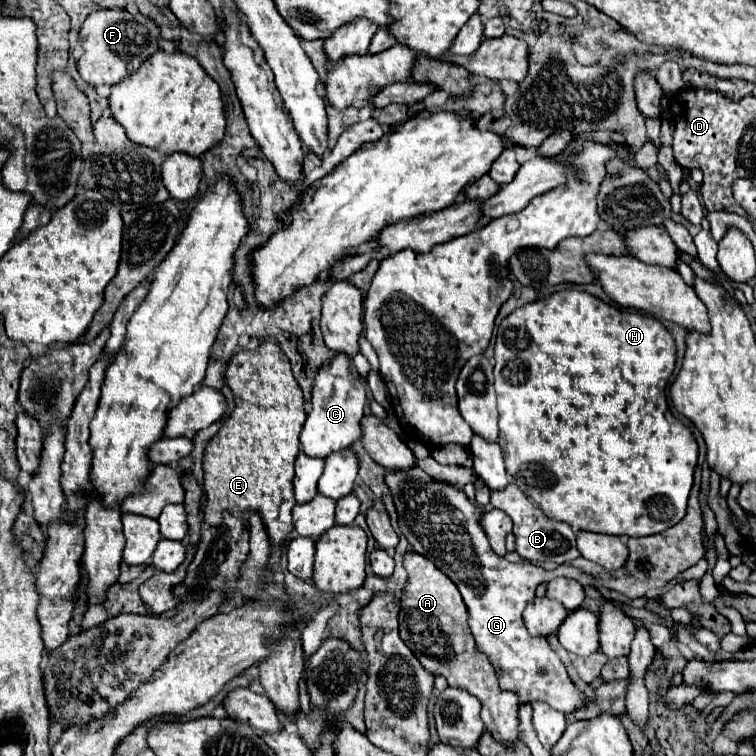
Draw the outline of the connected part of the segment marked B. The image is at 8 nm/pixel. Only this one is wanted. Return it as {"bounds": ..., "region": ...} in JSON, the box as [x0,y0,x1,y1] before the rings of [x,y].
{"bounds":[490,484,580,564],"region":[[[508,484],[504,490],[492,492],[490,504],[494,508],[506,512],[512,518],[512,522],[514,522],[514,536],[516,536],[516,552],[522,558],[526,558],[526,560],[548,560],[548,562],[556,562],[556,564],[566,564],[566,562],[572,562],[574,558],[580,556],[580,552],[576,548],[576,534],[574,534],[574,530],[566,522],[558,522],[558,520],[546,518],[542,514],[542,510],[536,508],[516,484]]]}

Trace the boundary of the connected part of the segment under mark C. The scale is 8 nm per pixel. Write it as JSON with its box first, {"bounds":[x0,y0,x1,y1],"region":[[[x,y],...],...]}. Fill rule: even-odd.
{"bounds":[300,354,368,458],"region":[[[338,354],[332,364],[322,368],[316,374],[314,390],[312,390],[312,410],[308,412],[306,424],[300,434],[302,450],[310,458],[326,458],[332,452],[338,452],[342,448],[348,448],[352,442],[362,438],[362,428],[360,428],[360,418],[364,416],[364,408],[368,404],[366,398],[366,388],[352,388],[352,374],[348,368],[348,360]]]}

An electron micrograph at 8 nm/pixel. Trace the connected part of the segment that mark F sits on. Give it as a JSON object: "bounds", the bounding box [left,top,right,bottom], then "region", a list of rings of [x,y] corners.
{"bounds":[76,10,158,88],"region":[[[126,10],[92,12],[80,28],[80,44],[84,48],[84,54],[78,58],[76,66],[82,80],[94,88],[100,84],[118,84],[120,80],[136,72],[138,66],[158,50],[158,36],[158,26],[142,14],[128,14]]]}

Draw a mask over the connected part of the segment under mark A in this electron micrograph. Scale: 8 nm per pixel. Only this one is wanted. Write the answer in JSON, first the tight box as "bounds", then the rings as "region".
{"bounds":[400,552,518,744],"region":[[[406,552],[404,568],[408,582],[400,598],[400,638],[414,652],[420,664],[448,680],[450,686],[468,690],[482,704],[482,722],[486,730],[498,740],[510,744],[518,738],[518,698],[500,690],[496,672],[484,654],[478,654],[472,634],[468,630],[468,612],[454,582],[440,572],[432,560],[416,552]]]}

